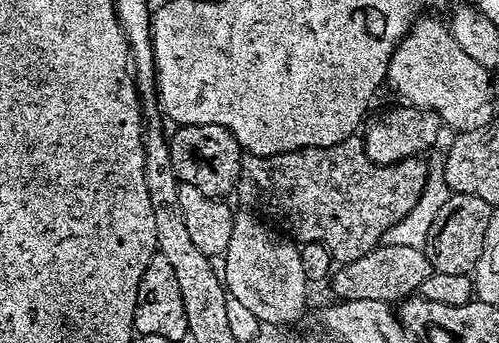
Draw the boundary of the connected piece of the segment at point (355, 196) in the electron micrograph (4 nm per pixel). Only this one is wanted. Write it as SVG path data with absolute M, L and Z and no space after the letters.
M359 135L346 137L333 147L294 149L288 153L264 157L247 155L241 163L237 198L244 210L278 227L288 238L299 243L321 243L336 262L346 263L361 259L361 255L373 251L381 244L391 225L413 211L413 205L420 199L427 185L428 162L423 160L422 156L417 156L392 165L378 165L369 159L363 138Z

